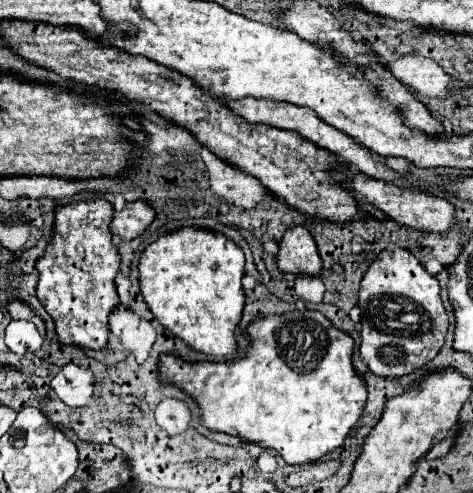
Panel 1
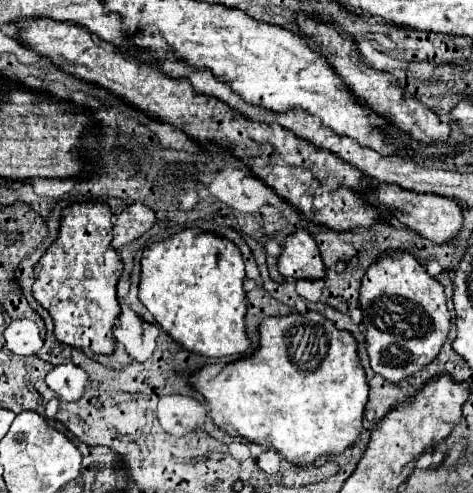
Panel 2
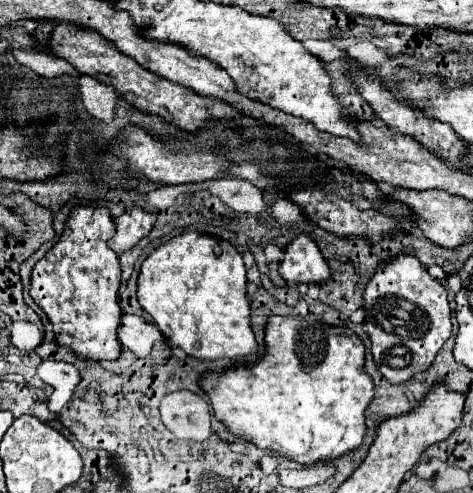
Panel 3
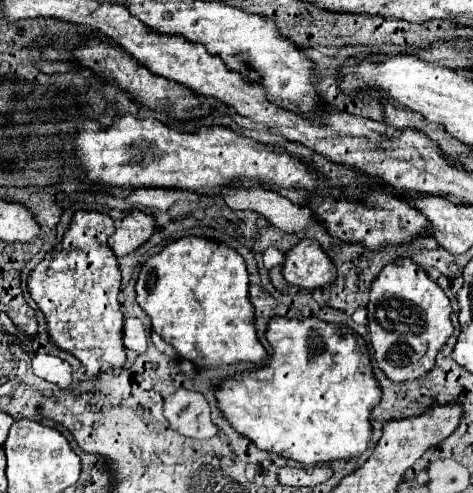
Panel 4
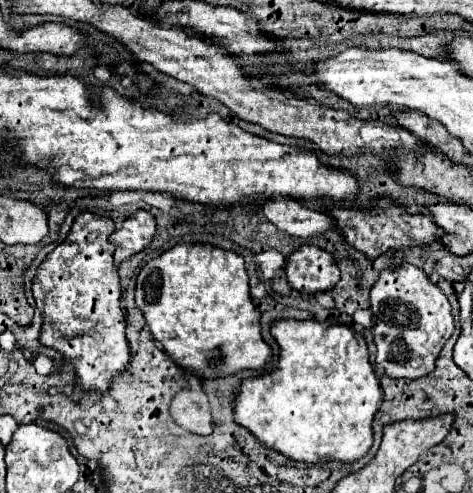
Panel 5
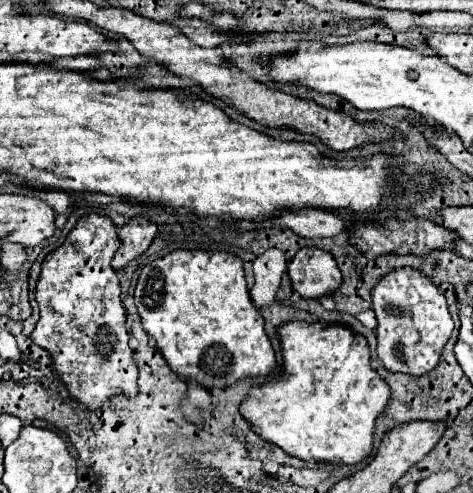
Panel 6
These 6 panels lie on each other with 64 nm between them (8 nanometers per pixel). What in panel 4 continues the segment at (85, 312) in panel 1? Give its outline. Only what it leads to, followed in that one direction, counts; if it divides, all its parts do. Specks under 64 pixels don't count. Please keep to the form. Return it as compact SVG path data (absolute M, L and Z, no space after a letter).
M96 210L76 212L62 242L44 256L28 280L30 296L46 316L50 340L74 354L84 364L86 376L98 376L100 370L126 362L126 348L120 340L124 322L118 302L120 270L114 252L106 244L112 232L114 220L108 214Z

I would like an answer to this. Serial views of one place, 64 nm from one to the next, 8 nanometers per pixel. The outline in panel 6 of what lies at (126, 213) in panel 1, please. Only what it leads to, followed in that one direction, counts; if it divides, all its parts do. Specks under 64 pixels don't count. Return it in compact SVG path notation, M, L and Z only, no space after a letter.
M136 216L128 224L124 224L118 230L120 248L116 250L116 254L112 258L112 268L120 270L126 262L144 254L148 250L150 242L154 240L154 236L156 236L156 224L144 216Z

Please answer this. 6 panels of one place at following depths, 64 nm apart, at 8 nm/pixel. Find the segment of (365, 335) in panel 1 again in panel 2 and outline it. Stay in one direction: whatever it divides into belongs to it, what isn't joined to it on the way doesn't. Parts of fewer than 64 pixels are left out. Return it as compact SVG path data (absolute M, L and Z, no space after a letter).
M404 250L382 254L368 268L360 288L360 308L364 314L362 324L366 328L370 366L390 382L400 382L430 364L438 356L450 330L450 314L442 284Z

